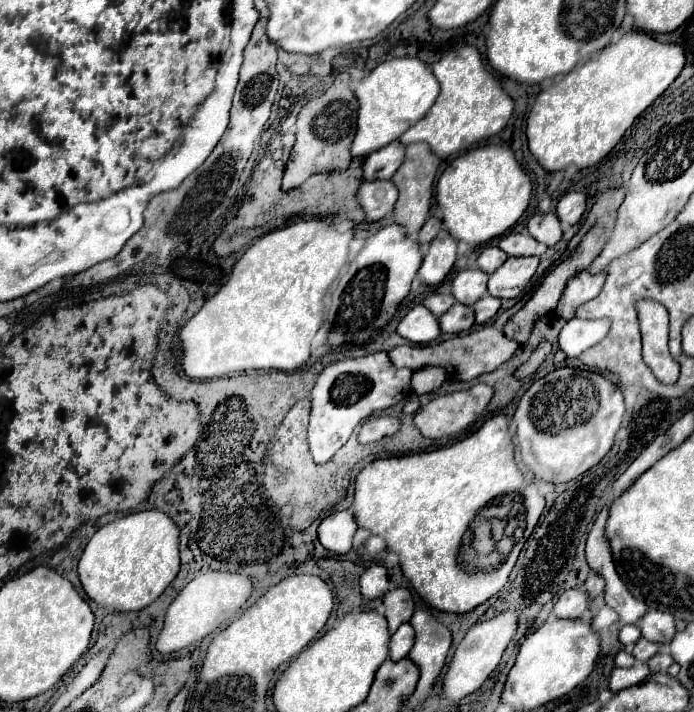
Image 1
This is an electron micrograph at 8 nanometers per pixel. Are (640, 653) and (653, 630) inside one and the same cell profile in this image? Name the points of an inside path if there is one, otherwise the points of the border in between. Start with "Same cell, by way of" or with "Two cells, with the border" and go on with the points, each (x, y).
Two cells, with the border (642, 636), (645, 639), (648, 639), (649, 641), (663, 643), (665, 648)

